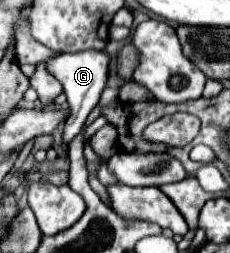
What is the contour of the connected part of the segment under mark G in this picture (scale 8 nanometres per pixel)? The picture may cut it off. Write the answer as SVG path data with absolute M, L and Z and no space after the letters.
M82 51L82 53L62 53L56 57L50 57L46 61L46 69L50 75L54 75L62 87L64 87L64 95L68 97L68 105L70 105L70 117L66 119L64 125L64 135L62 135L62 145L70 145L70 141L80 133L82 125L86 123L88 113L98 105L98 99L106 87L106 79L108 79L108 55L104 51Z

